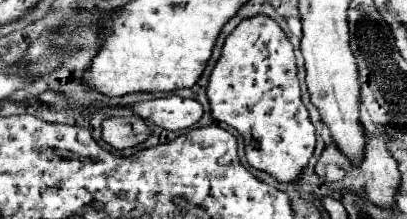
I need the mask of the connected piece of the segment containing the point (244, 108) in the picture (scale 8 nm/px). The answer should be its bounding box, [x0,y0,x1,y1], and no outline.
[206,17,316,181]

